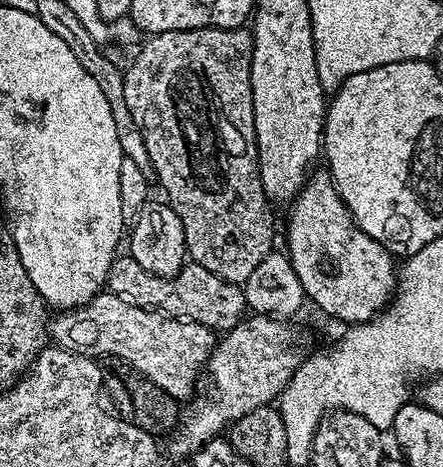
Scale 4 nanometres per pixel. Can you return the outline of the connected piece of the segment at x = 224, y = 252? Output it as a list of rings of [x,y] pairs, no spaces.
[[[240,27],[165,31],[148,36],[138,46],[137,52],[139,54],[130,58],[123,74],[125,103],[129,103],[133,123],[137,123],[143,132],[145,147],[156,174],[160,178],[167,177],[191,165],[189,158],[175,157],[179,145],[171,141],[174,137],[180,137],[183,141],[199,141],[199,189],[175,189],[169,201],[185,227],[187,257],[194,264],[205,267],[205,271],[241,287],[249,275],[253,275],[257,263],[261,263],[261,259],[273,251],[274,245],[271,244],[275,241],[275,221],[271,218],[273,205],[261,187],[259,152],[255,142],[251,30]]]

